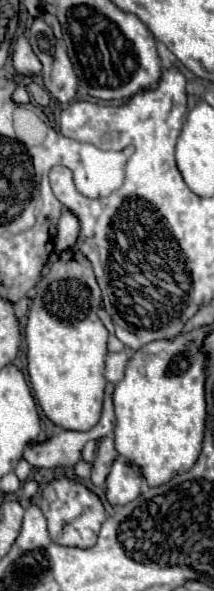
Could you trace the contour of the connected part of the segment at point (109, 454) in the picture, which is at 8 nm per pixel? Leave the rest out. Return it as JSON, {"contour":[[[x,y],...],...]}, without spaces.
{"contour":[[[102,439],[96,451],[96,459],[94,459],[94,471],[92,471],[92,483],[100,489],[106,489],[106,477],[110,473],[110,467],[114,463],[114,459],[118,457],[118,451],[114,447],[112,439]]]}

